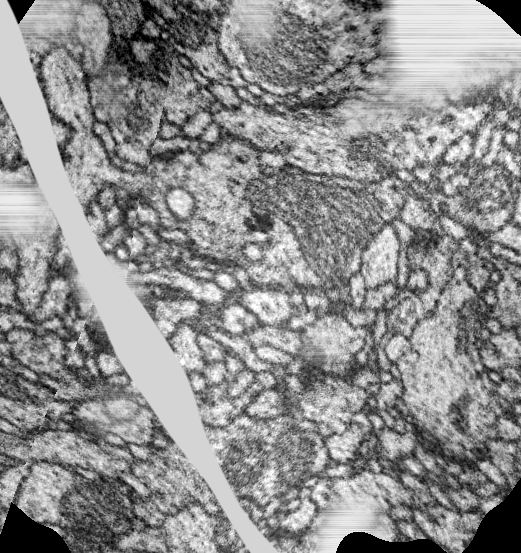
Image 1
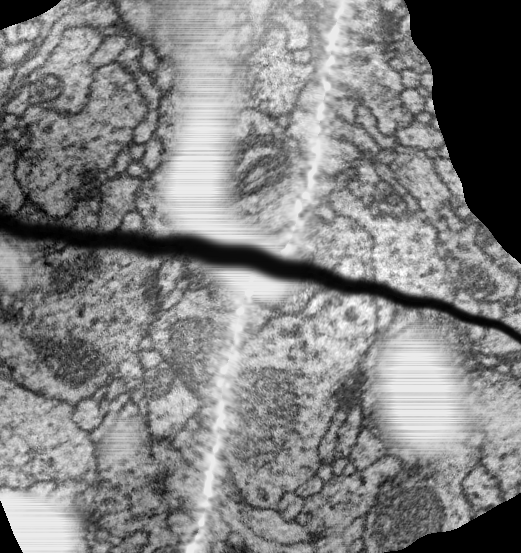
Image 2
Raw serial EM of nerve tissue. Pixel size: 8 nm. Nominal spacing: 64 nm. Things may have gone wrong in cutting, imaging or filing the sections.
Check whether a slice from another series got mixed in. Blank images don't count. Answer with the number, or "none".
none

